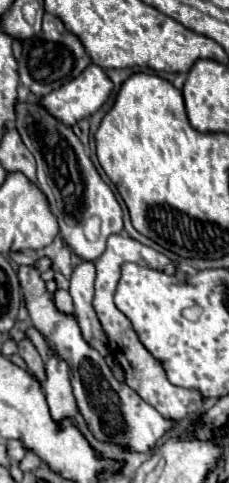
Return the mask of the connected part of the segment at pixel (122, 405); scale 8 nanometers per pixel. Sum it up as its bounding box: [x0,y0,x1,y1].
[18,256,178,454]

